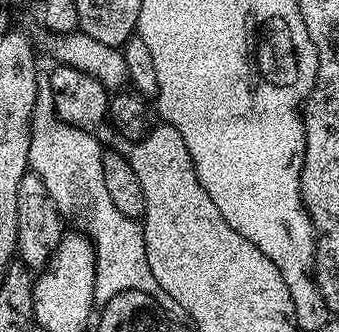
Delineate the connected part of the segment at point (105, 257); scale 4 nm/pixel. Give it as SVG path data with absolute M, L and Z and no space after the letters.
M40 84L36 87L36 107L32 113L32 131L30 132L30 152L28 153L28 164L31 173L37 174L42 180L42 184L46 184L46 192L50 192L50 200L54 200L54 204L59 208L61 215L67 216L68 214L72 218L77 218L81 222L83 233L88 235L90 241L92 241L92 247L96 253L96 279L94 280L94 296L96 302L103 304L110 301L114 296L118 296L118 292L130 292L131 290L137 290L138 292L146 292L152 295L161 307L169 315L176 316L181 313L178 300L174 300L167 292L161 288L158 284L158 280L154 280L154 272L150 272L150 264L146 260L146 240L144 239L143 225L137 219L130 216L122 216L122 212L118 212L118 208L114 208L114 200L110 200L110 192L106 192L106 184L102 180L102 147L100 141L94 136L90 136L86 132L82 132L78 128L74 128L71 122L64 122L56 115L56 109L54 108L54 96L52 95L52 89L47 84Z

